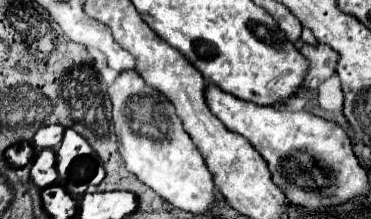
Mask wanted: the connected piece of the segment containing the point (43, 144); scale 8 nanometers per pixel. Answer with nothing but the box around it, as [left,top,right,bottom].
[33,124,65,150]

